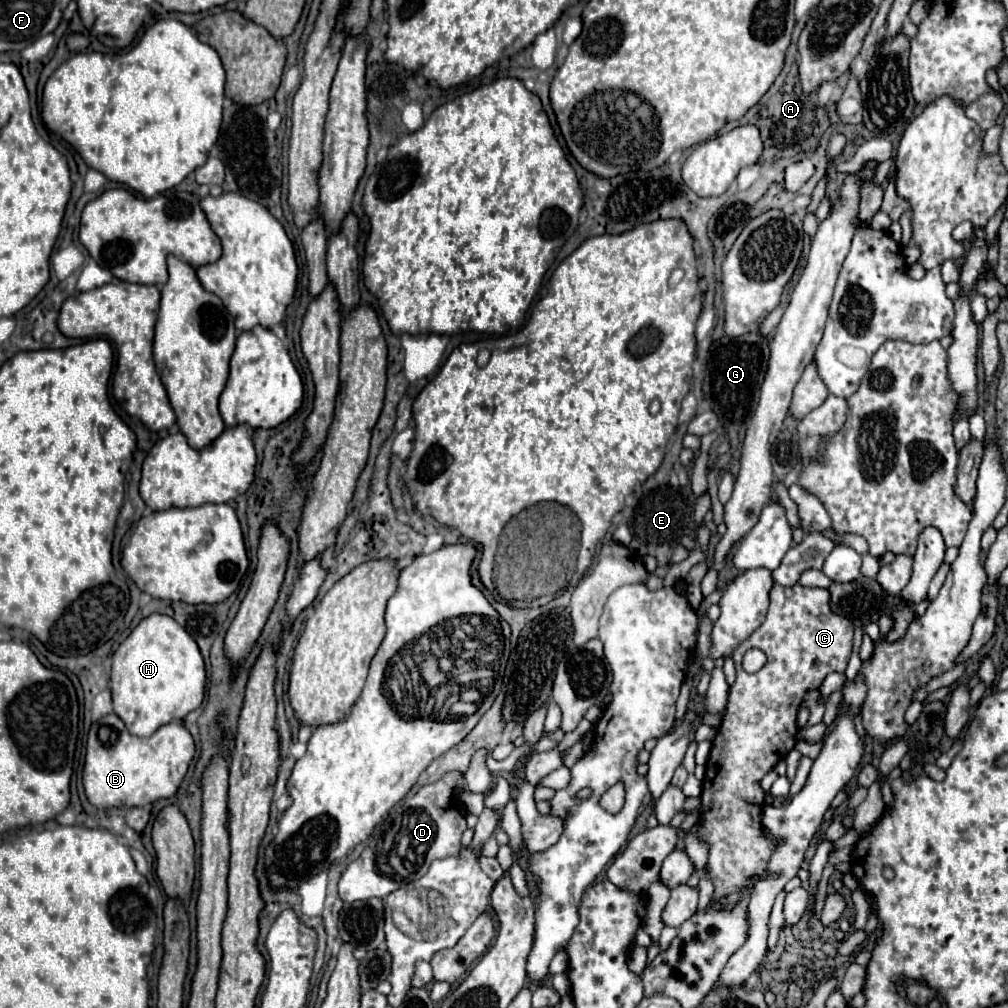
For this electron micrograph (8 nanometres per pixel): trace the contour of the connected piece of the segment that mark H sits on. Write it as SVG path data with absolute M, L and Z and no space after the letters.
M154 613L142 619L138 627L126 637L126 641L114 651L110 687L112 687L114 713L126 723L128 731L138 737L150 737L158 727L174 719L184 719L190 711L202 705L206 691L206 665L196 641L184 627L178 625L168 615Z

